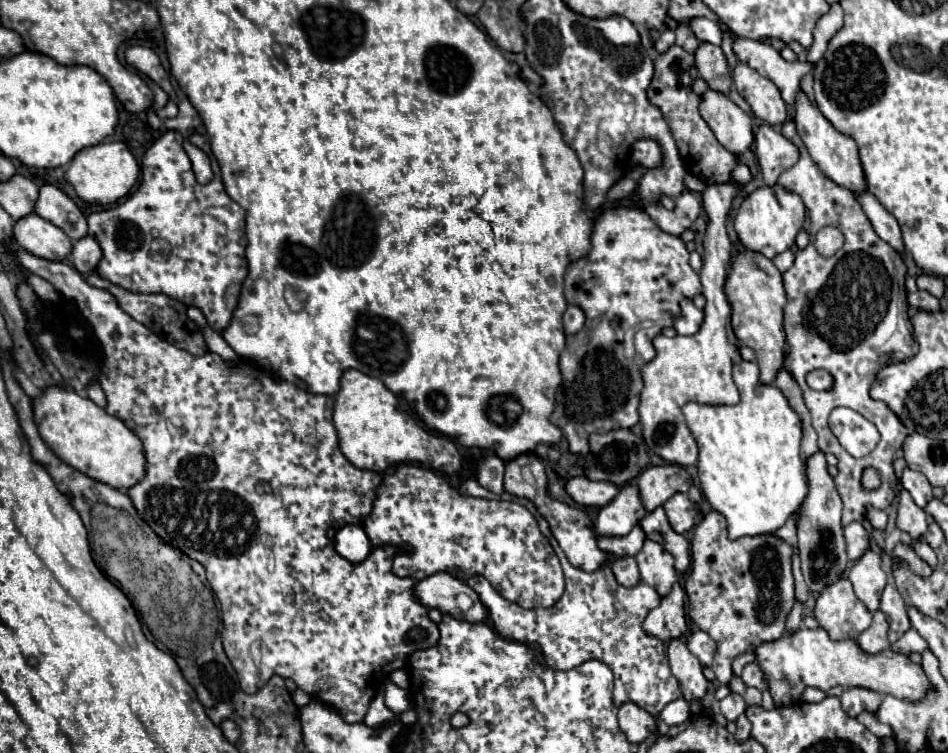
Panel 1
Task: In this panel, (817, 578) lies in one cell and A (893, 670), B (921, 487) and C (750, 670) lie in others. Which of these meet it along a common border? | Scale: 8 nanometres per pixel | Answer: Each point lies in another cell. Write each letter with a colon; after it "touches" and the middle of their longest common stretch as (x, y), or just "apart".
A: apart
B: apart
C: apart

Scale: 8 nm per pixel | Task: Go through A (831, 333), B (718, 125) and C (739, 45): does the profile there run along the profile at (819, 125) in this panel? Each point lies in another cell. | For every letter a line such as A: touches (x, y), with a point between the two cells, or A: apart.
A: touches (815, 162)
B: apart
C: touches (795, 97)

